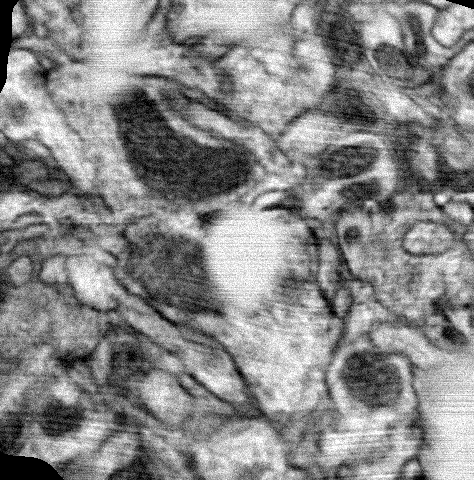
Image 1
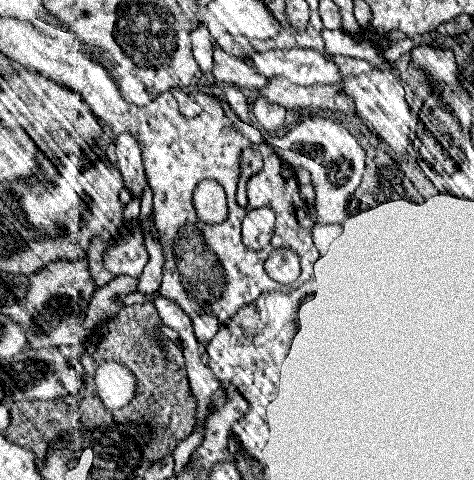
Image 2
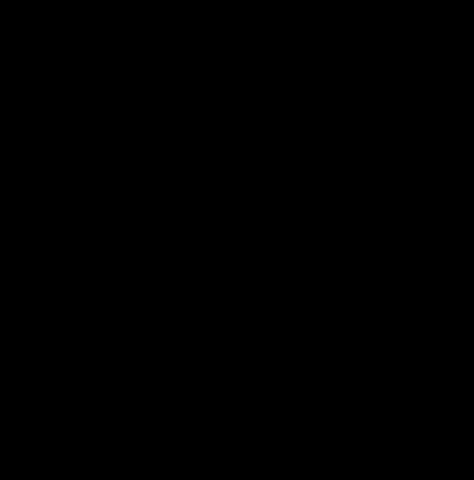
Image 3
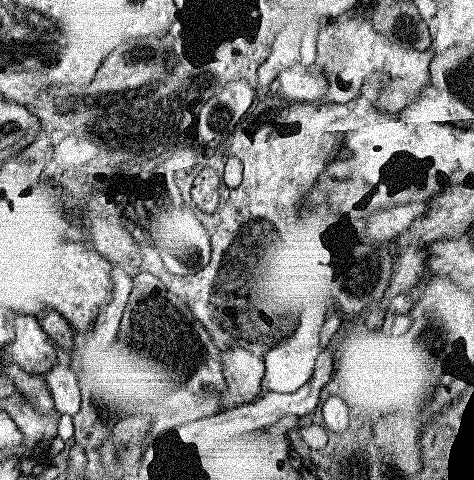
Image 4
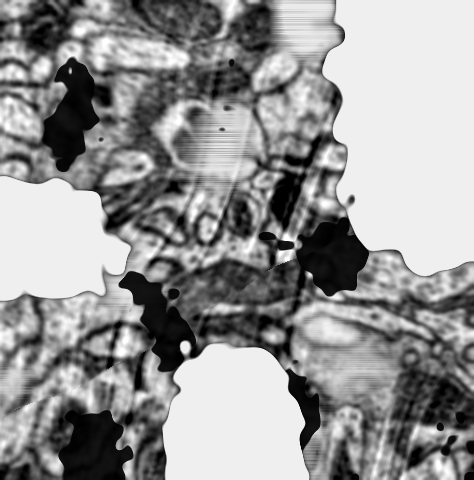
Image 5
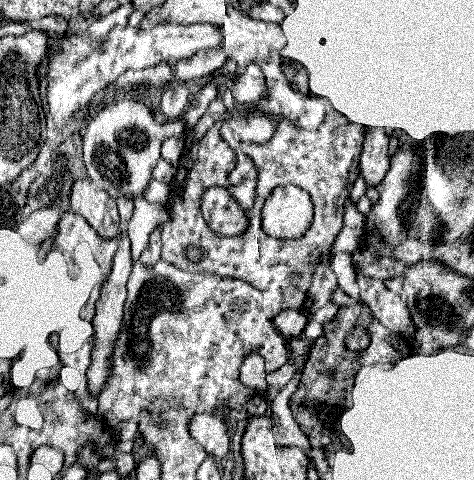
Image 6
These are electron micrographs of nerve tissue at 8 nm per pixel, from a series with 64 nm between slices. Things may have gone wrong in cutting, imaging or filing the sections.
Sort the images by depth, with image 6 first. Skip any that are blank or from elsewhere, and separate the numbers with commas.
6, 2, 5, 1, 4

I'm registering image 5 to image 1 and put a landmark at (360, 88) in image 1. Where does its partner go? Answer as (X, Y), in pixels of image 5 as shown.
(223, 68)

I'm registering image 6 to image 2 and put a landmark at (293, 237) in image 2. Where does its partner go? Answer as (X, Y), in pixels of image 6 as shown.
(180, 218)

